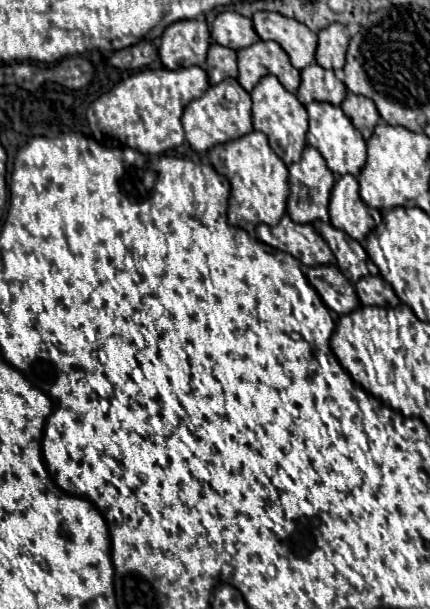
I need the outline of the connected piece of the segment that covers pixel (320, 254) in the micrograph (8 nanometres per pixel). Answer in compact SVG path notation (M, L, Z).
M284 215L280 223L274 227L264 225L264 223L258 225L256 235L266 245L294 255L306 267L336 263L330 247L314 231L314 227L294 223L288 215Z

